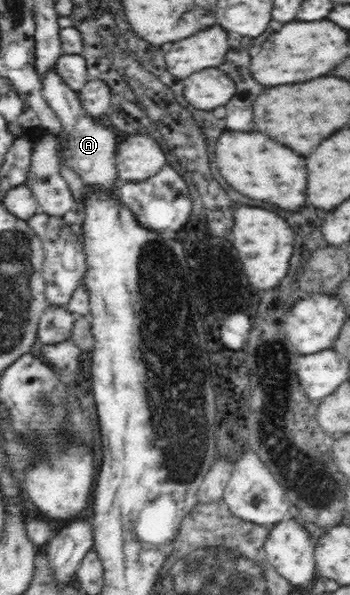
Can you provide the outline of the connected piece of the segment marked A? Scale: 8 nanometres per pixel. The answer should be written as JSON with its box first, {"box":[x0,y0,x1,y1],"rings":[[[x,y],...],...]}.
{"box":[43,67,120,191],"rings":[[[54,67],[49,69],[43,77],[43,97],[56,116],[62,122],[62,131],[68,136],[66,151],[68,153],[69,166],[81,177],[85,186],[103,191],[115,191],[120,186],[120,179],[116,171],[115,153],[118,139],[116,131],[110,127],[104,127],[104,120],[94,119],[84,111],[79,101],[78,93],[72,90]]]}

